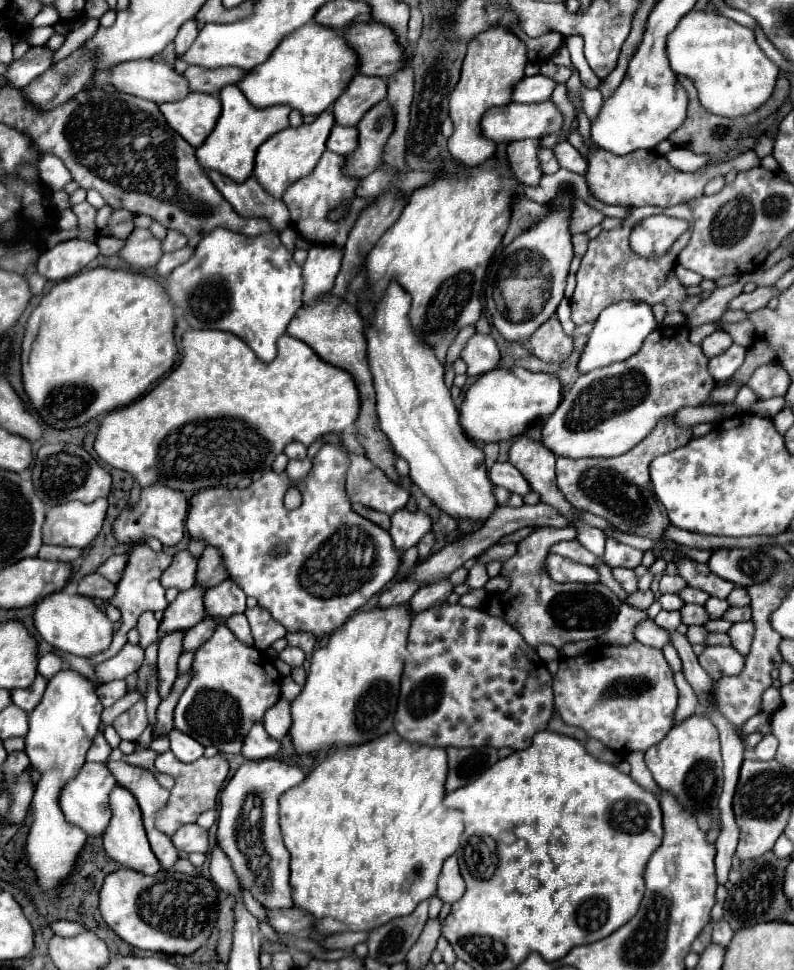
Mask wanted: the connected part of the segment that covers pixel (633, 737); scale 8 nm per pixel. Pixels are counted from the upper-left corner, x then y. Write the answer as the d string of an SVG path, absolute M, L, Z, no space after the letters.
M638 641L620 647L598 647L586 655L560 659L560 669L554 675L554 709L560 713L566 725L584 729L590 737L600 739L606 747L618 753L646 751L672 729L674 711L678 703L678 689L674 685L674 673L660 649L652 649Z

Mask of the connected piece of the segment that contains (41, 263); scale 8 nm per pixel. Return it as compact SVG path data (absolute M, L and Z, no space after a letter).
M68 239L46 249L38 259L38 273L48 281L62 281L80 273L98 255L98 245L86 239Z

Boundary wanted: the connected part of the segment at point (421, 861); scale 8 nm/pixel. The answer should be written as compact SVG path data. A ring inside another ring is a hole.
M396 731L386 733L382 737L376 737L372 741L366 741L362 745L346 745L338 747L328 757L316 765L314 771L306 775L306 781L298 783L294 789L286 791L280 797L280 827L284 835L284 845L290 851L290 887L292 887L292 899L294 907L306 909L316 917L316 929L324 933L342 933L342 931L372 931L378 925L384 925L386 921L394 917L402 917L406 913L412 913L414 907L430 899L436 891L436 879L440 875L440 869L444 861L454 855L460 847L460 835L464 831L464 821L462 813L456 809L448 809L442 799L444 799L444 783L448 775L448 757L446 749L442 747L428 747L420 743L410 743L398 737Z

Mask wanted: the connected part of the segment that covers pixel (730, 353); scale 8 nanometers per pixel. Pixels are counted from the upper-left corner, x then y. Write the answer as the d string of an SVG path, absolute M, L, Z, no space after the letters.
M732 343L722 355L712 357L708 363L708 371L714 377L714 381L716 383L728 381L736 373L736 369L744 363L744 355L746 355L746 347Z

